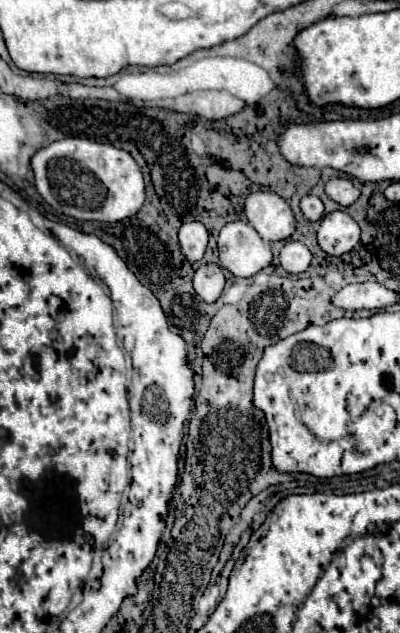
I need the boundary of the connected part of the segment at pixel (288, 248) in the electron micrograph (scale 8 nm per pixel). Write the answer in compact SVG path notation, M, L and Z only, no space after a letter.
M286 242L280 250L280 264L290 274L300 274L310 266L312 254L302 242Z

